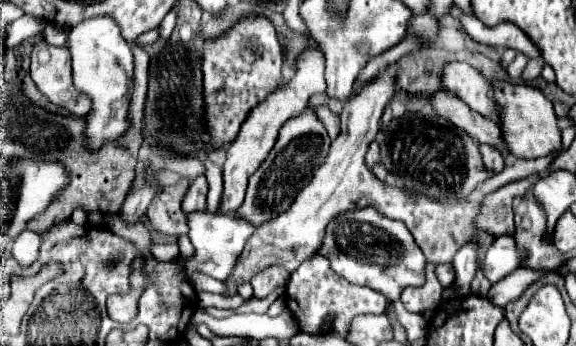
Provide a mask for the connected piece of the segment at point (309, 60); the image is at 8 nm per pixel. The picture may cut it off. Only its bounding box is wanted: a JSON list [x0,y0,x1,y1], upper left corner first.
[221,47,325,211]

